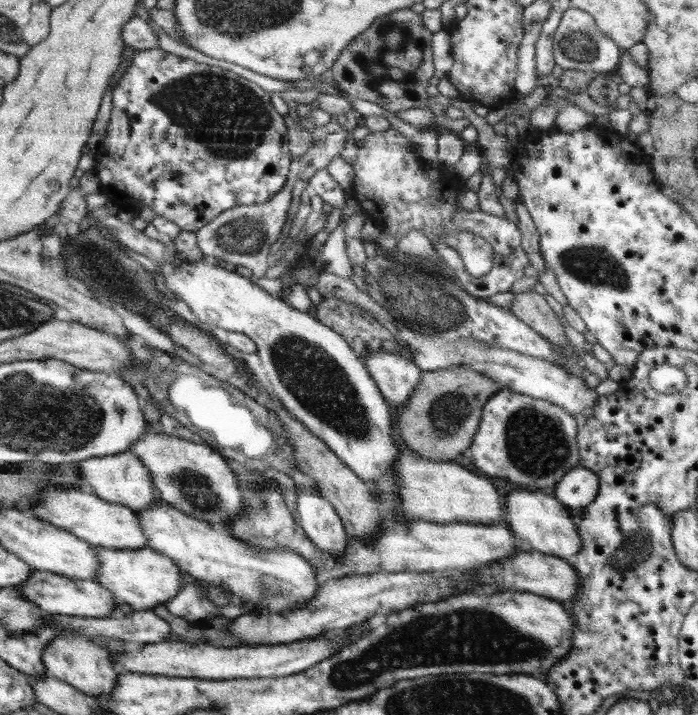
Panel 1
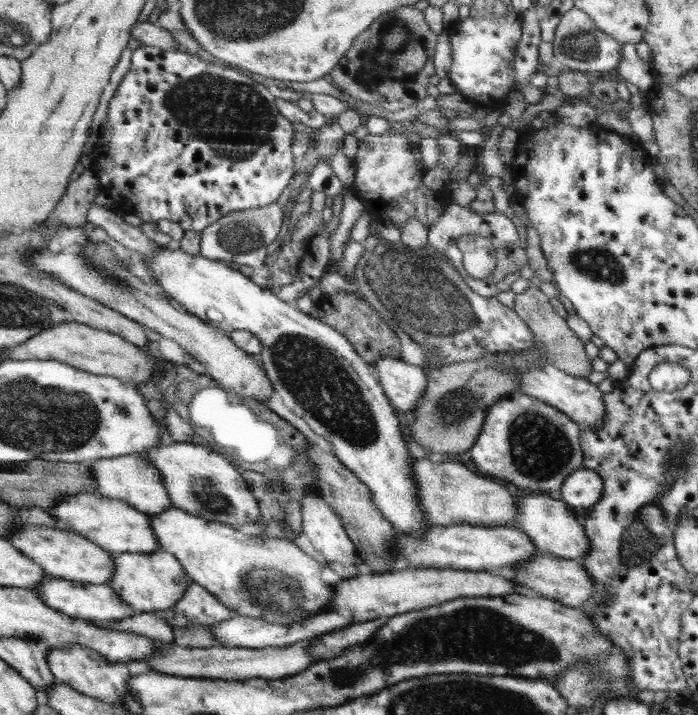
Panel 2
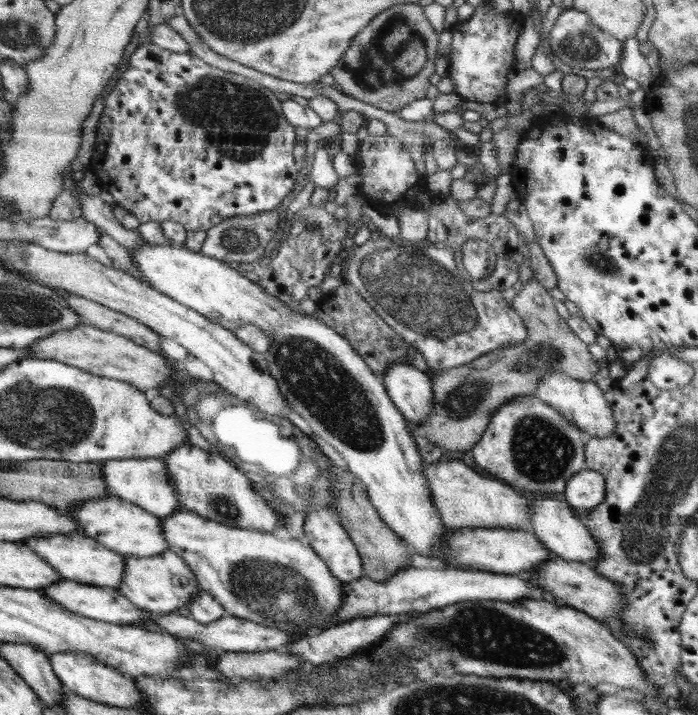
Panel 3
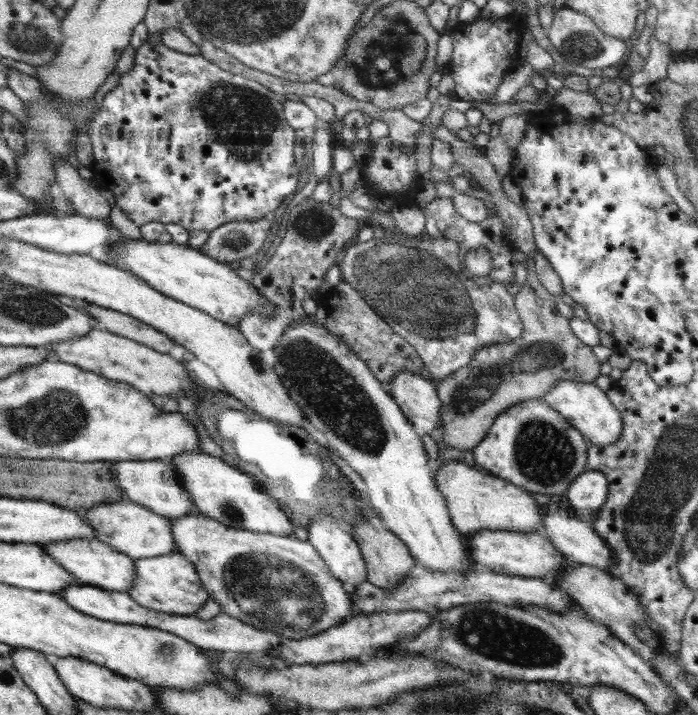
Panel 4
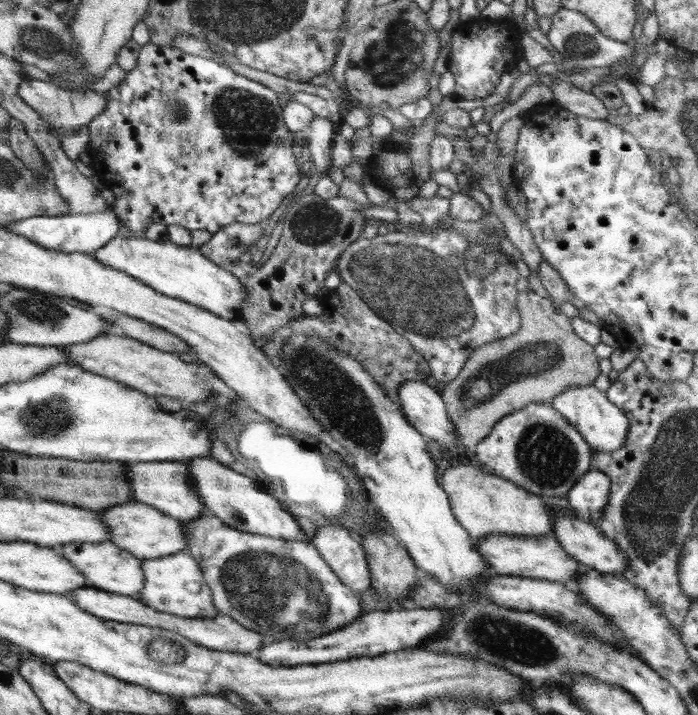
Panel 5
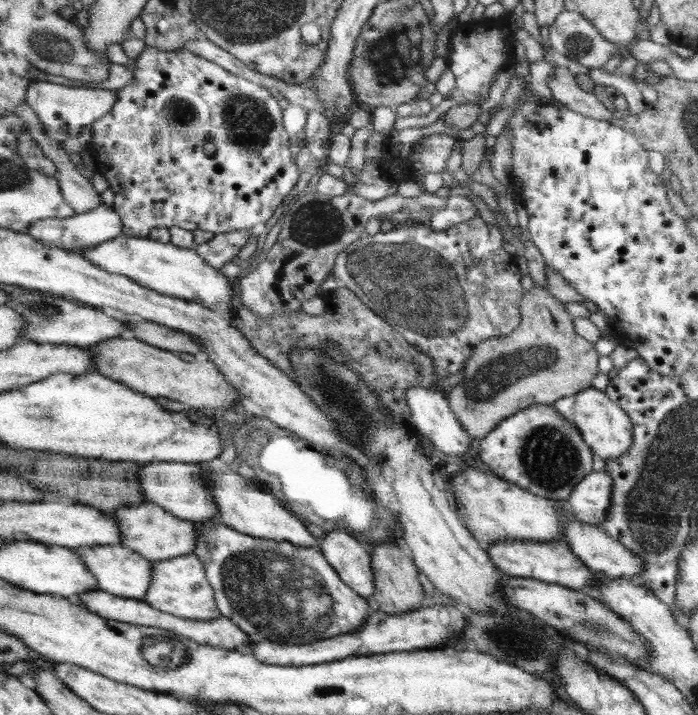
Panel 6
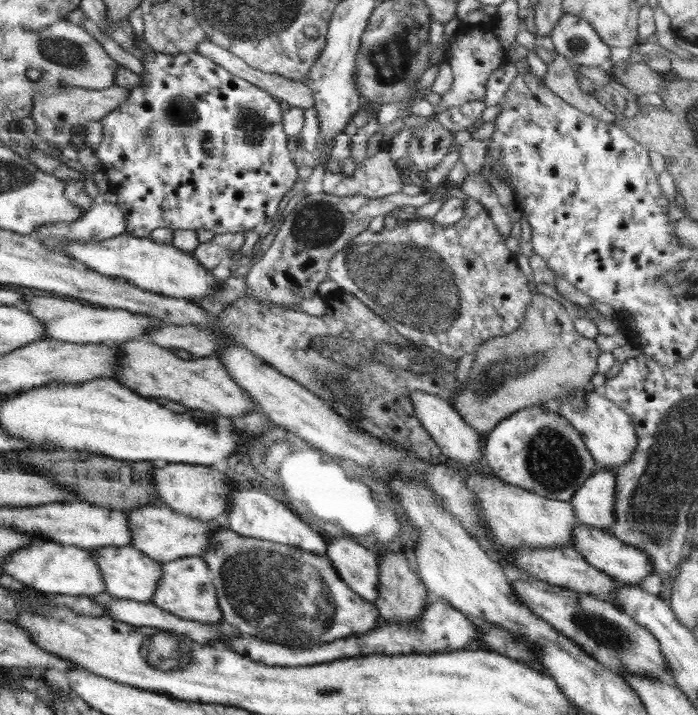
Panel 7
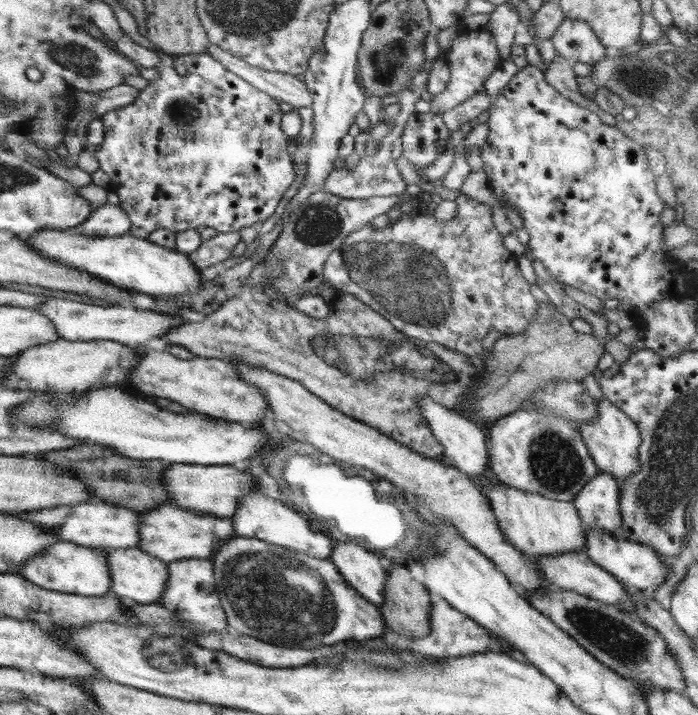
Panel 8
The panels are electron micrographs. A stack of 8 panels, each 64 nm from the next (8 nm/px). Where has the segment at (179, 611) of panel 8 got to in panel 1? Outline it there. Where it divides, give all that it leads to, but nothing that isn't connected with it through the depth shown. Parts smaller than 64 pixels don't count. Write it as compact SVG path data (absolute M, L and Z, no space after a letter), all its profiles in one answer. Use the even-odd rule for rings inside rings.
M98 547L102 570L95 582L110 591L118 603L129 604L134 611L153 609L166 604L182 590L182 570L169 557L150 548L140 550L108 550Z

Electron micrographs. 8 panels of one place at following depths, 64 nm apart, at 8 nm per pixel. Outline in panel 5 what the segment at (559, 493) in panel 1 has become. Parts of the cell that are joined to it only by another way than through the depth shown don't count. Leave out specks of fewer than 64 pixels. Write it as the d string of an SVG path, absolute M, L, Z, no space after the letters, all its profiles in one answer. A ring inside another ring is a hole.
M589 470L568 491L571 512L581 520L598 526L610 496L611 480L605 472Z

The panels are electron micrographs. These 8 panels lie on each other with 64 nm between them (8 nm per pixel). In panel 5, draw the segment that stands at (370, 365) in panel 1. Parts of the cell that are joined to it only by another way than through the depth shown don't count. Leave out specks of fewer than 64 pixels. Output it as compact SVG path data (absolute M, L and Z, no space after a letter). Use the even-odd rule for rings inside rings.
M405 380L398 387L398 398L407 421L418 432L437 440L448 450L459 447L439 388L428 385L425 380Z

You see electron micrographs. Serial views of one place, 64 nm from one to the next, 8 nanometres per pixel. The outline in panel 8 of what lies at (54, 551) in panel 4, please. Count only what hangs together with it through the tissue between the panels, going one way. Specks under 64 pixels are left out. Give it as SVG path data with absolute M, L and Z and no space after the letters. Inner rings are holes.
M137 547L128 549L107 548L107 550L108 569L110 569L110 579L112 579L109 592L113 592L116 596L136 604L159 602L161 594L168 586L170 578L169 564L151 554L143 552Z

